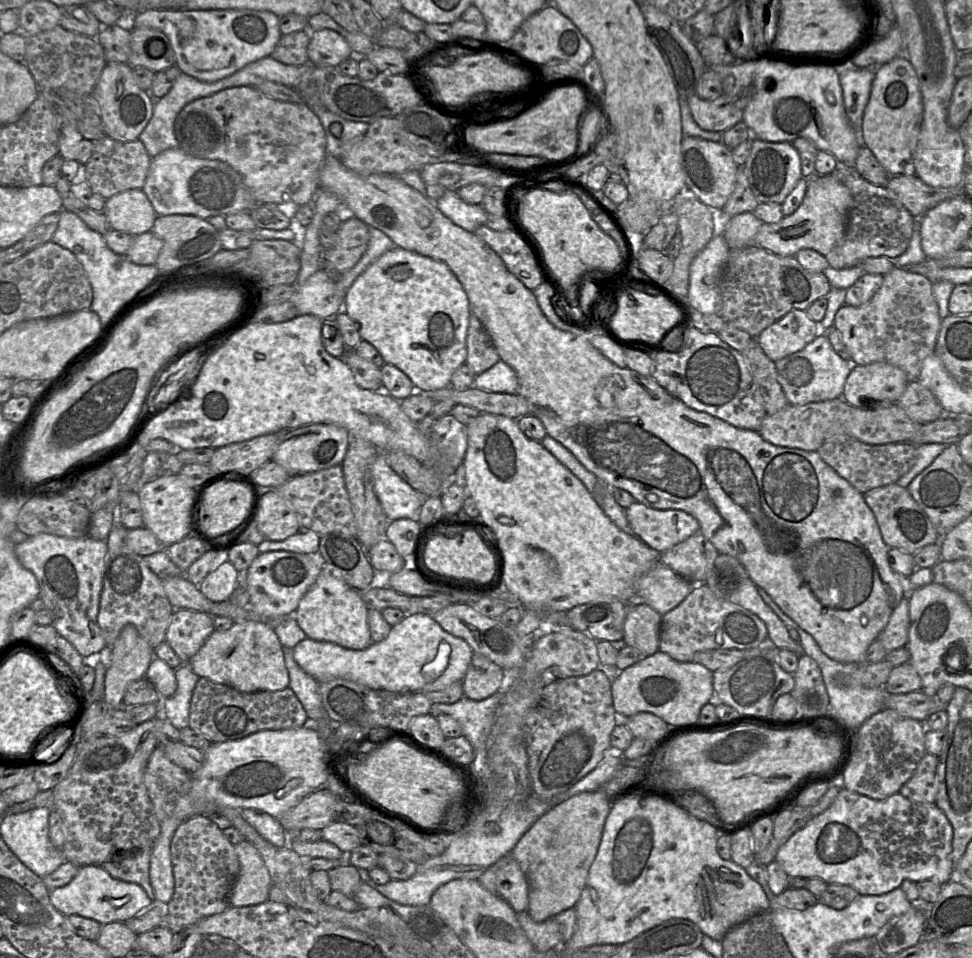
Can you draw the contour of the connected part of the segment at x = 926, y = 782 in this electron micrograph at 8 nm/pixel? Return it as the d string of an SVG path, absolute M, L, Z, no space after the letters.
M926 753L912 777L900 788L899 793L920 804L936 804L938 792L938 757Z

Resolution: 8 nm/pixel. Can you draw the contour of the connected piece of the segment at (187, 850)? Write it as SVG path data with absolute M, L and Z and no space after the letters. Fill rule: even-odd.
M196 815L184 821L175 831L171 845L171 862L175 888L171 900L164 905L163 924L178 934L201 919L220 914L230 907L229 894L240 873L235 845L206 815Z

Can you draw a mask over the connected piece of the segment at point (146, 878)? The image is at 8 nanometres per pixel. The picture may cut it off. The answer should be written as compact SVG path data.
M149 849L117 851L101 866L113 878L140 885L153 904L156 899L150 882L151 853Z

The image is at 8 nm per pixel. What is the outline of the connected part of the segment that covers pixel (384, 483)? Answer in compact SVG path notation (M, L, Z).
M382 453L370 469L375 494L388 520L415 518L426 497L398 475Z

